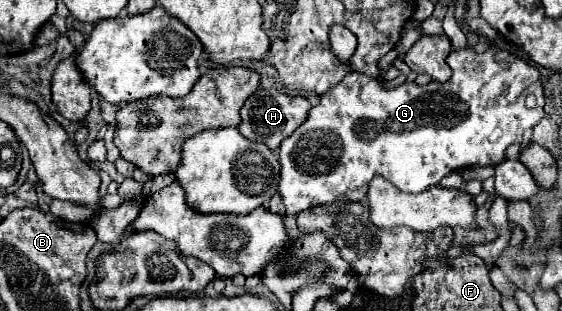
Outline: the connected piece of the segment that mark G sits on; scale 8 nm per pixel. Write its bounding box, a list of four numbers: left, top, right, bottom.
[279,47,545,216]

